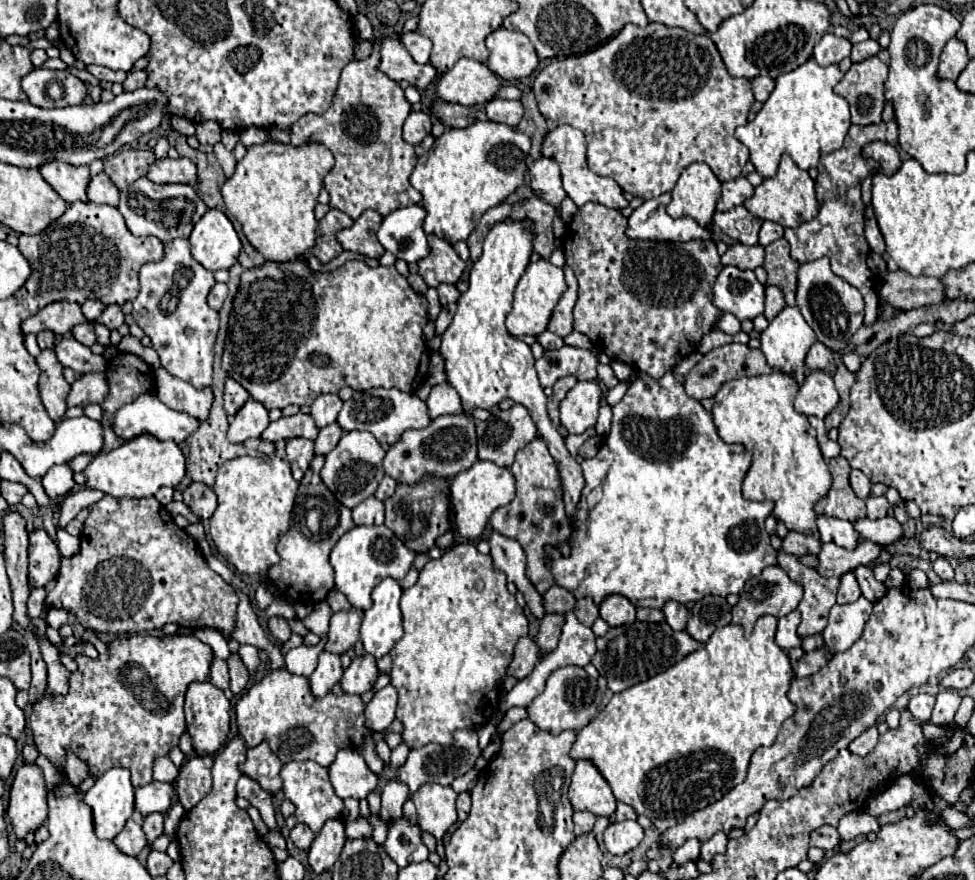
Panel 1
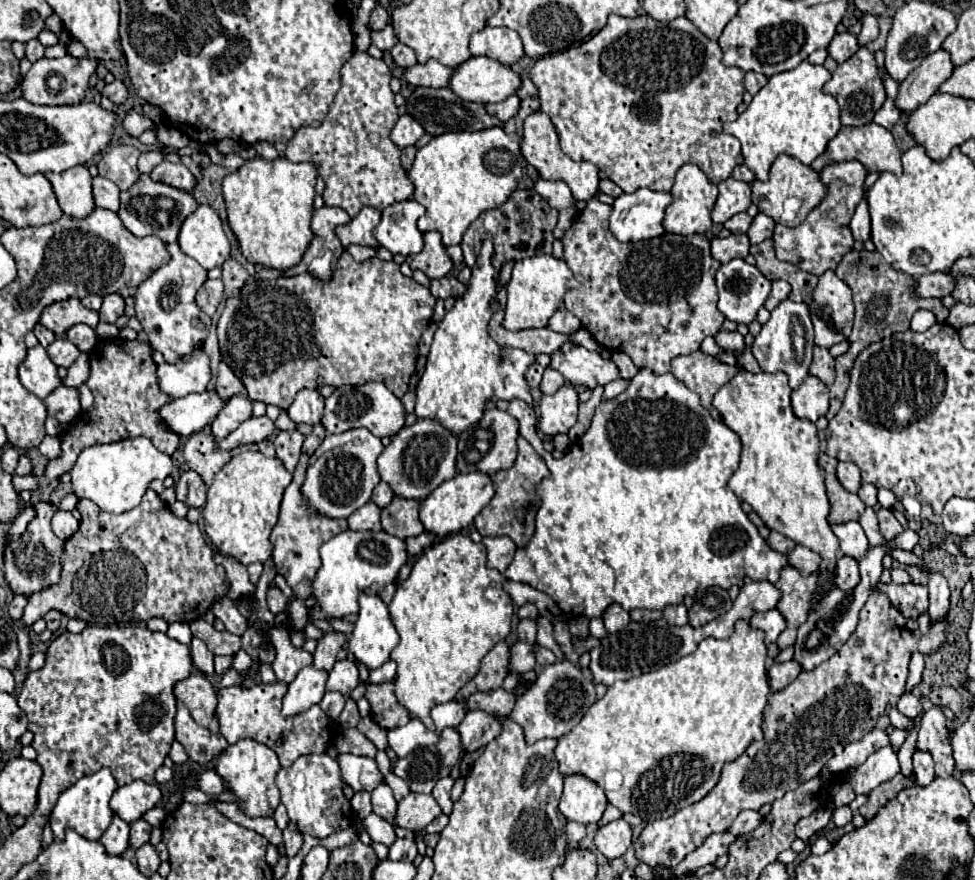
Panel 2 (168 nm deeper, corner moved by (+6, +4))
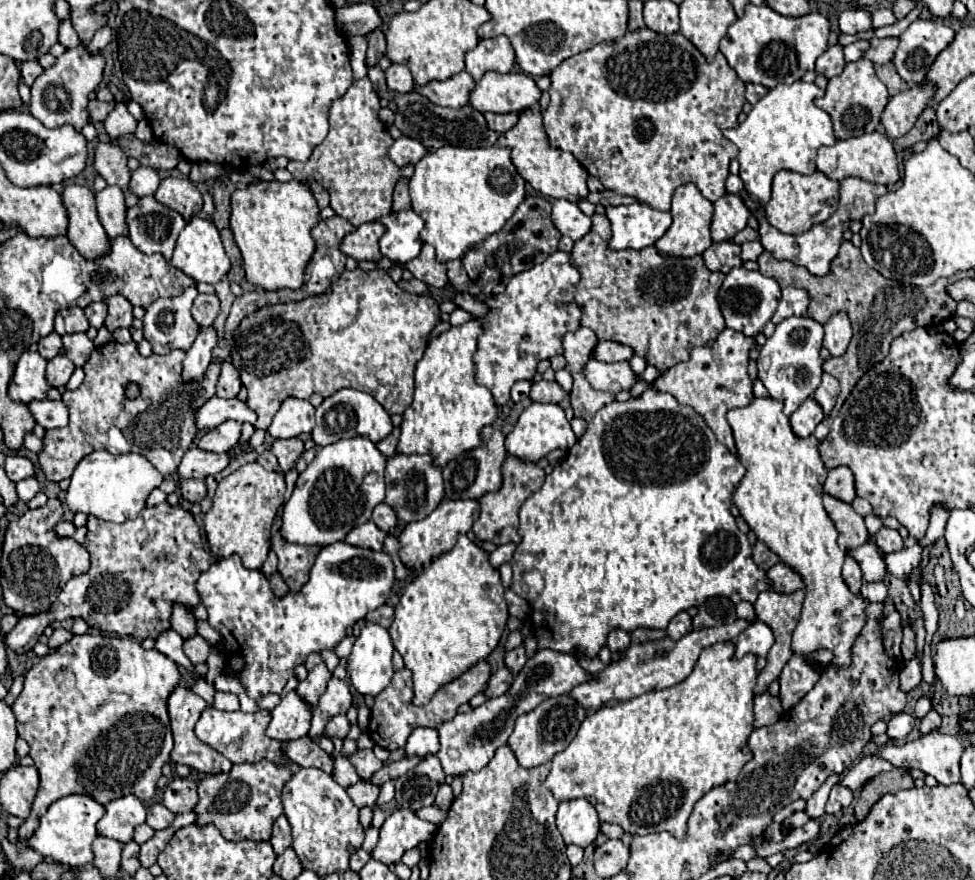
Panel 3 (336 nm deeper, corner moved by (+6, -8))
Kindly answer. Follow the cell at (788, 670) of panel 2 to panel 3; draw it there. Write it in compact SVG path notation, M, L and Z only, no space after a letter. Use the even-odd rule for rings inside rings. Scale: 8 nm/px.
M764 693L754 699L754 729L776 723L778 719L782 719L782 715L784 711L782 711L778 697Z

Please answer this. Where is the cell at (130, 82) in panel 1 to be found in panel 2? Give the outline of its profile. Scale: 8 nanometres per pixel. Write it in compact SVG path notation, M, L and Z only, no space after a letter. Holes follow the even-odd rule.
M112 81L112 83L108 83L106 87L104 87L104 91L102 91L102 95L106 95L106 97L110 97L116 105L120 105L120 103L124 103L126 99L128 99L128 87L124 85L124 81Z

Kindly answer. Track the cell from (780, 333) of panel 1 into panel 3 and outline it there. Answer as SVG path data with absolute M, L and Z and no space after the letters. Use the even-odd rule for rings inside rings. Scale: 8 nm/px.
M788 317L782 323L776 325L774 335L762 345L760 357L758 357L758 379L764 383L772 399L778 399L784 403L784 413L792 415L820 385L822 377L822 357L820 357L820 347L822 347L822 337L824 337L824 327L810 319L810 317Z

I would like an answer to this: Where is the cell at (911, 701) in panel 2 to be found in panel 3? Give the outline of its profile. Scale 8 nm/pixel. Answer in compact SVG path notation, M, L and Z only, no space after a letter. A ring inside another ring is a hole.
M898 713L894 715L890 721L888 721L888 729L886 729L886 735L894 741L900 741L900 739L906 739L906 735L914 729L914 717L908 715L908 713Z

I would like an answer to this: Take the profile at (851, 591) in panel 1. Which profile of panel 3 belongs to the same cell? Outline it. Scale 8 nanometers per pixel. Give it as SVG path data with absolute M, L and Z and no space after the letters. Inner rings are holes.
M846 555L844 567L842 567L842 577L844 577L844 581L848 583L848 587L850 587L852 593L858 593L858 591L860 591L860 585L862 585L862 571L860 571L858 563L856 563L850 555Z

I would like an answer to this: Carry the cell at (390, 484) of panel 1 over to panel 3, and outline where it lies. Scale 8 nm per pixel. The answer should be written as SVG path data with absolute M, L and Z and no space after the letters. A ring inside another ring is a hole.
M380 503L380 505L376 505L376 509L372 513L372 521L378 525L378 529L382 529L386 533L392 533L396 523L398 523L398 517L396 517L396 513L390 505Z

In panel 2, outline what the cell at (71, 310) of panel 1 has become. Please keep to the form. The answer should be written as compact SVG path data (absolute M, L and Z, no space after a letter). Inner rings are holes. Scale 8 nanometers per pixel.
M66 299L66 301L52 303L40 315L40 323L48 327L50 331L54 331L54 335L58 337L64 335L72 325L78 325L78 323L84 323L96 329L98 321L100 321L100 315L96 311L86 309L78 299Z

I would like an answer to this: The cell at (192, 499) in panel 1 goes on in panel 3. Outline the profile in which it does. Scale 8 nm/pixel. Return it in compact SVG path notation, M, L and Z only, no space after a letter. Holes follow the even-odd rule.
M184 479L180 481L182 497L190 503L198 503L206 497L206 483L202 479Z

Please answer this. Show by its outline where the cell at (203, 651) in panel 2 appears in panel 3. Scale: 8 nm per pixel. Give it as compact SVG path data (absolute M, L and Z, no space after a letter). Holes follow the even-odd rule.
M194 635L184 639L184 653L192 663L206 663L206 657L210 653L210 645L202 635Z

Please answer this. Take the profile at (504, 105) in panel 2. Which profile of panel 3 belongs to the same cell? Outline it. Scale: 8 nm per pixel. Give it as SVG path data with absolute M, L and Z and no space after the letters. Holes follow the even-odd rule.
M486 113L484 115L486 121L488 121L488 127L498 131L498 133L504 133L508 129L512 129L516 123L518 123L518 115L516 113L506 113L506 115L500 115L500 113Z

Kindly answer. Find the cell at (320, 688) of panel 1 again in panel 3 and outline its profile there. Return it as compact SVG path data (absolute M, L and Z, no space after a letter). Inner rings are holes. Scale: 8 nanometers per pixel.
M296 691L282 697L282 701L270 711L270 715L272 715L272 721L266 729L266 735L270 739L290 741L290 739L300 739L302 735L308 735L312 707L304 703L304 699L300 699Z

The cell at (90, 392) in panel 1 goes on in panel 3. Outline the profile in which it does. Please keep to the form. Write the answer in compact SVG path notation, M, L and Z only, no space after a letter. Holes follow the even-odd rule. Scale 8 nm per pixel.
M30 401L28 403L30 413L38 417L38 425L44 429L56 429L56 427L66 427L68 423L68 409L62 401Z

